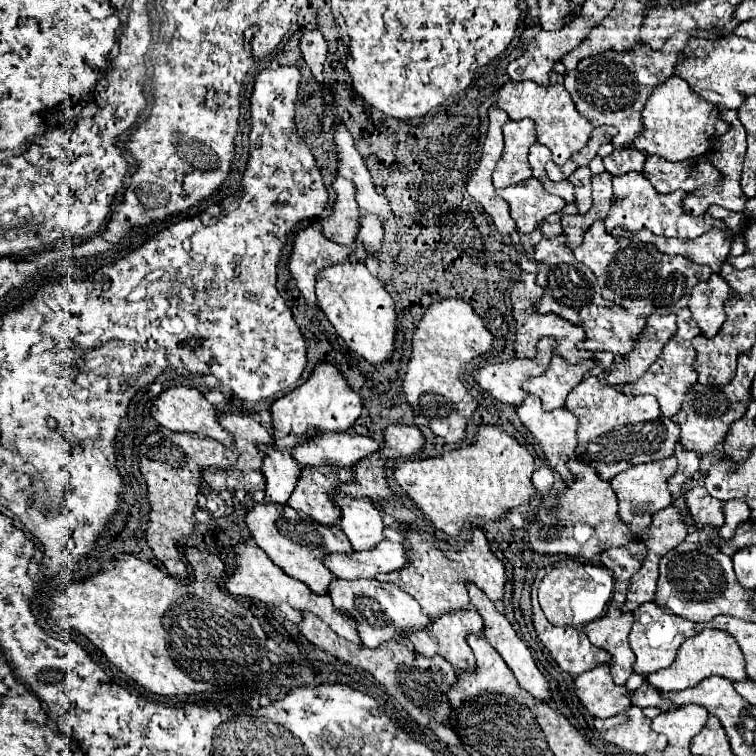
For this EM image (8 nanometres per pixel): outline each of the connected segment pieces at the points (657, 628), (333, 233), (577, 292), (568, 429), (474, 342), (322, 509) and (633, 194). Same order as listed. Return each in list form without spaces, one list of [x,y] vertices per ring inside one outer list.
[[[647,602],[647,604],[641,604],[635,612],[633,612],[633,628],[631,628],[631,634],[629,634],[629,644],[631,644],[631,650],[635,654],[635,664],[633,664],[633,672],[635,674],[641,674],[641,676],[649,676],[661,668],[669,668],[671,662],[675,660],[677,656],[677,650],[679,646],[699,634],[703,628],[711,628],[711,622],[705,622],[705,624],[697,624],[697,622],[691,622],[691,620],[685,620],[673,612],[669,612],[669,608],[661,608],[653,602]]]
[[[335,176],[331,186],[337,198],[333,202],[329,216],[321,220],[321,228],[323,228],[321,232],[325,238],[351,248],[359,228],[359,206],[355,202],[355,188],[353,182],[343,176]]]
[[[555,236],[549,240],[541,240],[535,246],[535,260],[537,260],[537,284],[545,290],[541,300],[535,304],[535,310],[539,314],[557,314],[585,330],[587,340],[579,344],[581,350],[605,350],[613,354],[629,354],[629,348],[633,348],[633,340],[637,338],[637,332],[645,328],[645,318],[637,318],[629,314],[625,308],[607,308],[605,300],[597,290],[597,278],[589,268],[585,268],[577,258],[573,256],[573,250],[565,246],[565,236]]]
[[[531,394],[523,400],[521,406],[517,406],[517,416],[523,422],[523,426],[539,440],[539,444],[541,444],[545,456],[547,456],[549,466],[565,482],[567,480],[573,480],[573,474],[567,470],[565,462],[571,460],[571,458],[575,458],[575,448],[577,448],[577,418],[569,410],[565,410],[565,408],[553,410],[553,412],[545,412],[541,408],[541,400],[537,400],[537,396],[531,396]]]
[[[443,298],[429,304],[415,328],[411,358],[407,364],[407,374],[403,376],[401,390],[409,406],[417,414],[425,416],[433,434],[441,436],[449,444],[461,442],[465,438],[467,418],[471,418],[473,412],[479,408],[479,404],[461,382],[461,366],[475,356],[489,352],[491,344],[493,334],[485,328],[483,320],[467,302],[457,298]]]
[[[301,466],[297,486],[287,500],[297,512],[309,514],[319,524],[337,524],[337,506],[329,500],[329,492],[335,492],[335,486],[341,482],[341,468],[337,466]]]
[[[627,172],[623,176],[617,176],[613,178],[613,206],[609,210],[609,216],[605,218],[605,230],[611,232],[613,228],[621,226],[629,232],[637,232],[637,230],[651,230],[653,234],[659,234],[659,236],[673,236],[673,238],[687,238],[687,240],[693,240],[709,230],[713,230],[713,222],[715,220],[723,220],[725,226],[739,234],[741,228],[745,226],[745,216],[741,212],[731,212],[727,208],[721,208],[721,206],[713,206],[709,208],[709,212],[701,214],[701,216],[689,216],[683,212],[681,208],[681,196],[685,192],[677,190],[677,192],[669,192],[669,194],[659,194],[651,184],[649,180],[645,180],[643,174],[639,172]]]

